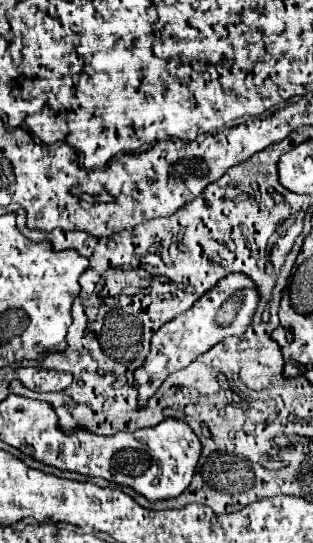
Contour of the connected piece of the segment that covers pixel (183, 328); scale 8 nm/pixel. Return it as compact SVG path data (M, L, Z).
M228 273L210 291L206 291L186 313L164 323L152 335L152 351L148 353L146 361L134 371L134 385L138 387L140 407L146 405L148 397L152 397L158 391L158 387L170 373L184 369L200 353L208 351L218 341L230 335L242 335L248 329L258 303L260 303L258 285L244 273Z

